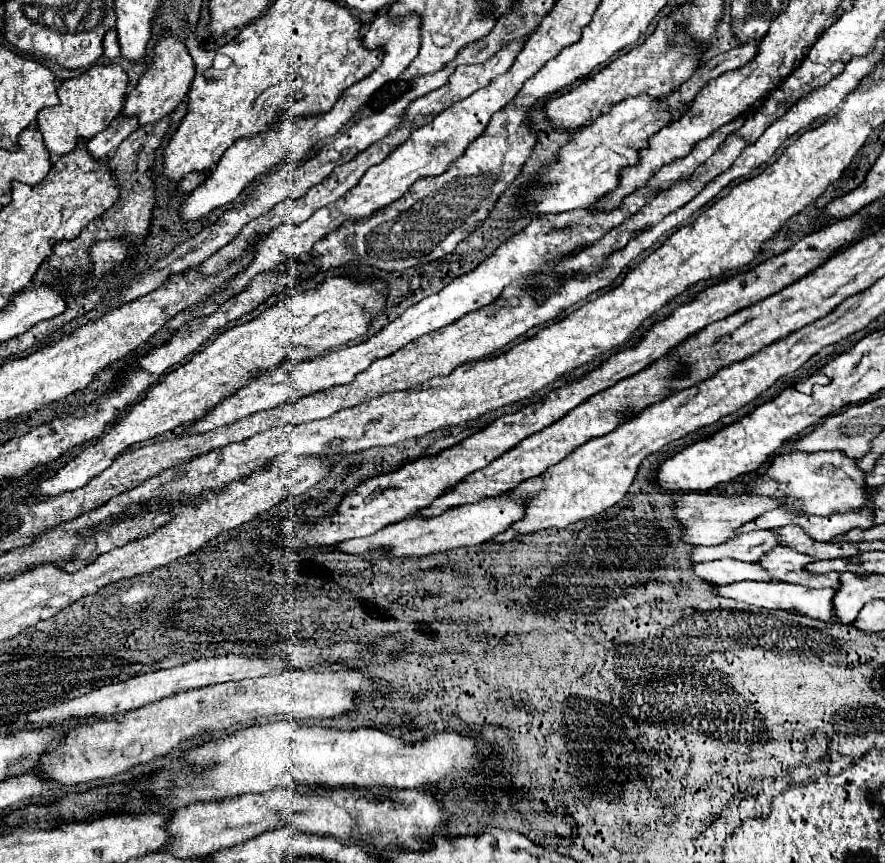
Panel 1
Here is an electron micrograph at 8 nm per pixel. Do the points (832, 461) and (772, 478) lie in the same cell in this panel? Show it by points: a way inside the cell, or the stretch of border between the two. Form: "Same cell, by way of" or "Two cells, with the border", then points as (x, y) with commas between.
Same cell, by way of (802, 465)

